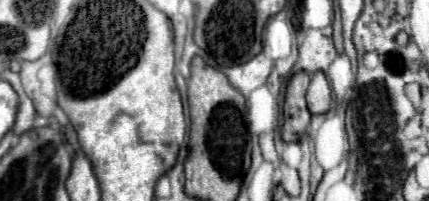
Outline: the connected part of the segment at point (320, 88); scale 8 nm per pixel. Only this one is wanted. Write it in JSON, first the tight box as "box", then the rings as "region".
{"box":[306,71,332,115],"region":[[[322,71],[312,73],[310,85],[308,85],[308,93],[306,93],[306,101],[308,101],[308,109],[310,109],[312,115],[326,113],[330,109],[332,91],[330,91],[330,85],[328,85],[326,75]]]}

